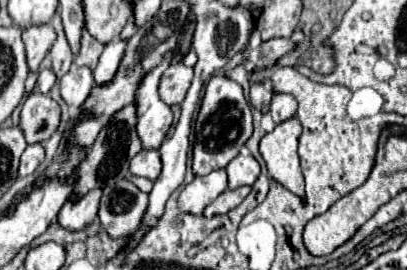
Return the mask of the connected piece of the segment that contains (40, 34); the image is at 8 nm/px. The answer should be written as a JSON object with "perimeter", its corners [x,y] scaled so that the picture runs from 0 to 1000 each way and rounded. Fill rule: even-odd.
{"perimeter":[[[96,89],[96,96],[71,96],[57,111],[57,156],[66,185],[66,237],[76,267],[86,267],[120,193],[125,163],[135,156],[135,111],[125,89]]]}

